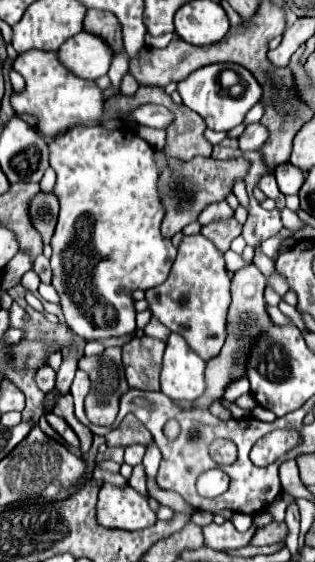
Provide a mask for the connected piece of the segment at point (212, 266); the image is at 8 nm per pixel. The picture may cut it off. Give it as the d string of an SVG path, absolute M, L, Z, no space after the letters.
M203 234L183 236L167 280L145 290L145 300L153 318L171 332L181 334L189 348L207 362L219 354L227 336L227 308L231 304L229 284L223 254Z

